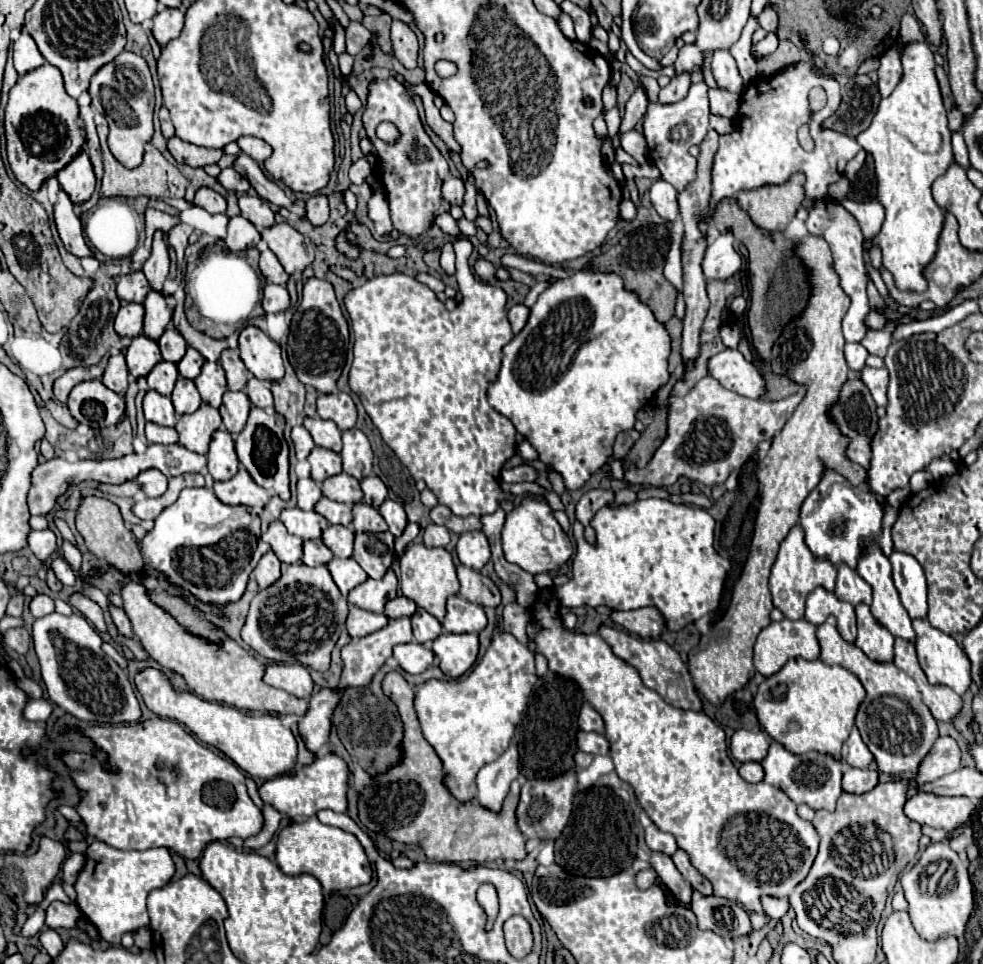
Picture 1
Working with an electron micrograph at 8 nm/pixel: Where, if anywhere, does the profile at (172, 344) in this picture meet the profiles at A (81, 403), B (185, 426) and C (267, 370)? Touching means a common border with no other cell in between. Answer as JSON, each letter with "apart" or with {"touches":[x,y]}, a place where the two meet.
{"A":"apart","B":"apart","C":"apart"}

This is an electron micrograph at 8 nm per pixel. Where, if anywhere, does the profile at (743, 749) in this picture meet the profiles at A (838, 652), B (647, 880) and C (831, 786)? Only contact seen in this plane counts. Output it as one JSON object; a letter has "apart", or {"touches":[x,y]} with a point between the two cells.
{"A":"apart","B":"apart","C":{"touches":[767,751]}}

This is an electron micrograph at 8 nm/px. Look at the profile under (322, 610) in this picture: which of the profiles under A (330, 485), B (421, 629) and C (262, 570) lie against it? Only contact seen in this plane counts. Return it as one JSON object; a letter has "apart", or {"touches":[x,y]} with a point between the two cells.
{"A":"apart","B":"apart","C":{"touches":[271,583]}}

